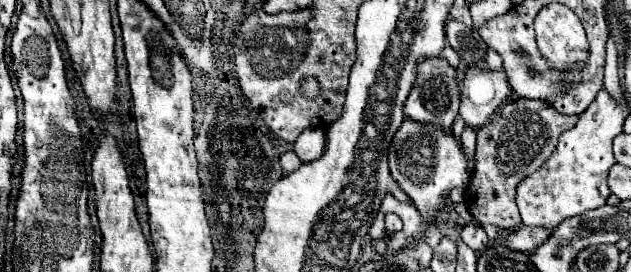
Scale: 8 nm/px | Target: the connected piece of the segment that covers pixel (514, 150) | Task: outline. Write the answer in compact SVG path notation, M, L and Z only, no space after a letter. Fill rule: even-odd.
M518 98L498 108L498 112L494 112L494 116L490 116L490 120L478 132L474 176L466 186L466 206L470 214L480 224L492 224L500 230L518 228L520 216L514 200L516 186L520 184L520 180L524 180L544 164L544 160L554 152L560 134L564 130L570 130L576 120L578 116L558 114L544 100ZM496 116L504 116L504 122L500 122L502 118L498 118L496 122Z

